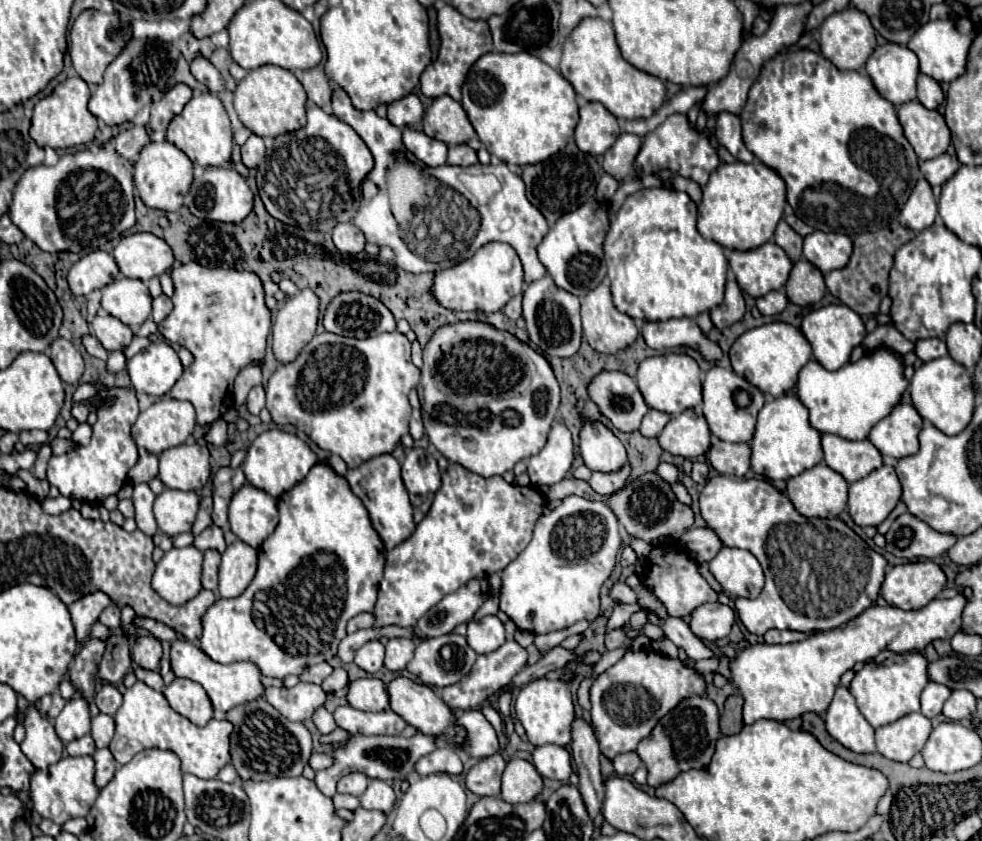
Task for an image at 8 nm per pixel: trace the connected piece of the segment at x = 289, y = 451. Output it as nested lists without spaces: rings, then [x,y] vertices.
[[[266,430],[262,432],[248,448],[248,456],[242,462],[246,480],[268,492],[270,496],[278,498],[280,494],[284,494],[288,488],[292,488],[294,484],[298,484],[300,480],[304,480],[304,476],[308,474],[308,470],[312,468],[312,464],[316,464],[316,454],[312,452],[312,448],[300,440],[296,434],[292,432],[284,432],[284,430]]]

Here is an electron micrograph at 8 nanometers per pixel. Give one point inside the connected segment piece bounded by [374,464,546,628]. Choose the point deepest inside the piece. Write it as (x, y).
(476, 526)

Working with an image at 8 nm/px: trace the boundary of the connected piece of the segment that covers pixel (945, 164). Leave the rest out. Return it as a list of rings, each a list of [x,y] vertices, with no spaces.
[[[942,154],[938,158],[932,160],[924,160],[920,164],[920,170],[924,174],[924,178],[932,184],[932,186],[942,186],[946,180],[950,180],[956,170],[958,170],[958,162],[950,156],[950,154]]]

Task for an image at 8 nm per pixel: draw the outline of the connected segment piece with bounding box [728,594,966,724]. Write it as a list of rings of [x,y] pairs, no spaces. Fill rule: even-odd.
[[[956,594],[950,600],[936,598],[920,610],[870,606],[846,626],[812,634],[802,642],[748,646],[728,662],[732,682],[738,686],[744,698],[744,724],[752,724],[762,718],[792,720],[804,712],[826,712],[840,676],[856,662],[868,662],[886,648],[900,654],[924,650],[936,638],[950,640],[962,626],[964,604],[964,594]]]

